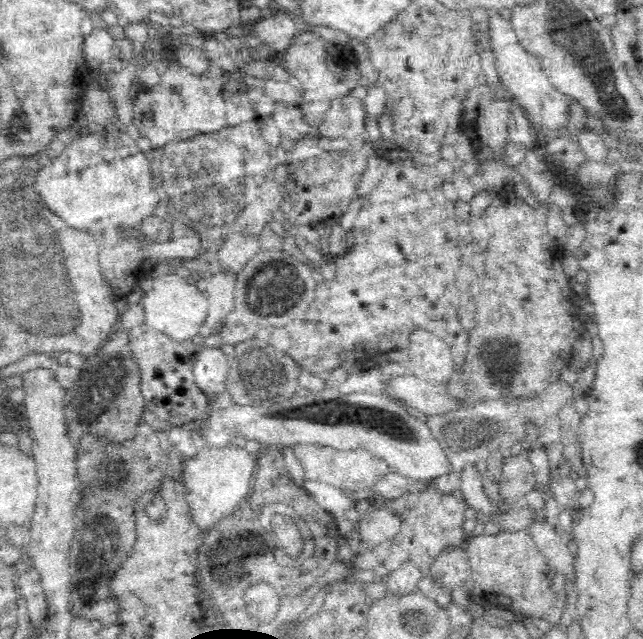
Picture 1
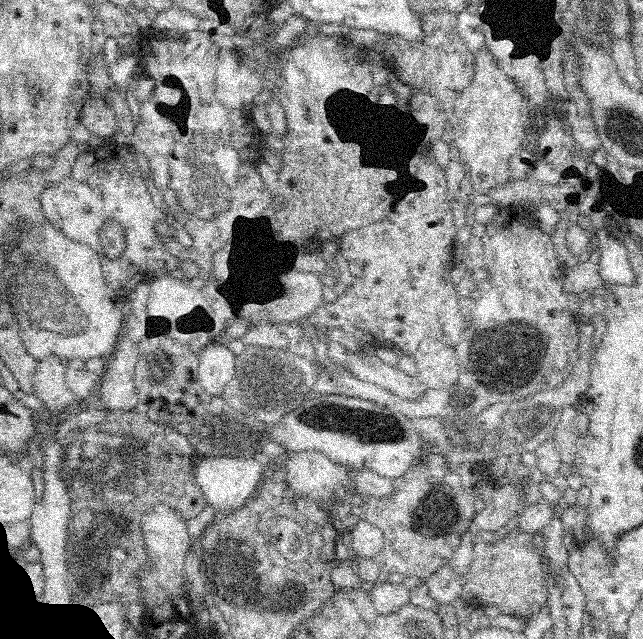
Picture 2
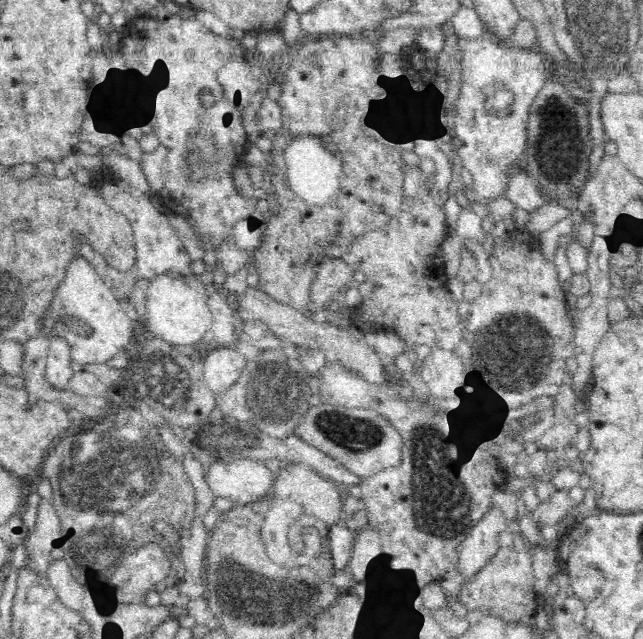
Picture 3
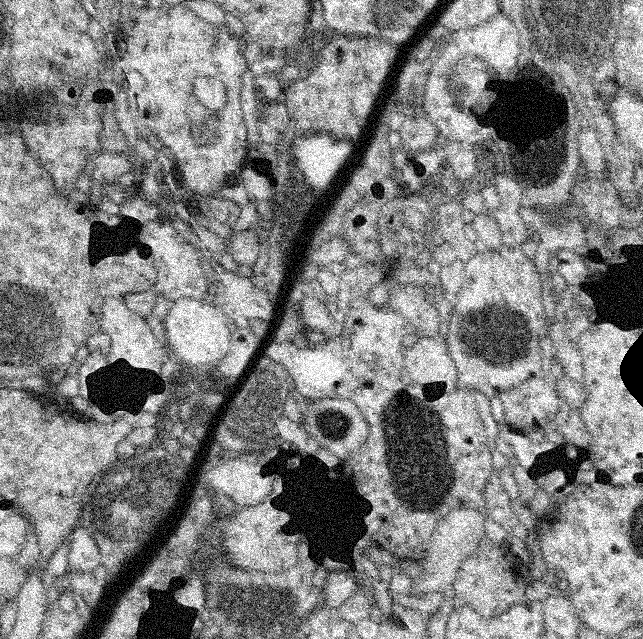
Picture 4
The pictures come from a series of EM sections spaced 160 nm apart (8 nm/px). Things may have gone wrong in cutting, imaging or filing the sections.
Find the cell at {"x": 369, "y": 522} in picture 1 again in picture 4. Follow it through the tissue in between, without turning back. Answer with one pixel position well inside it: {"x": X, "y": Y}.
{"x": 341, "y": 583}

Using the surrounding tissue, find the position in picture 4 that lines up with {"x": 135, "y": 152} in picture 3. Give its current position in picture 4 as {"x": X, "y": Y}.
{"x": 157, "y": 173}

